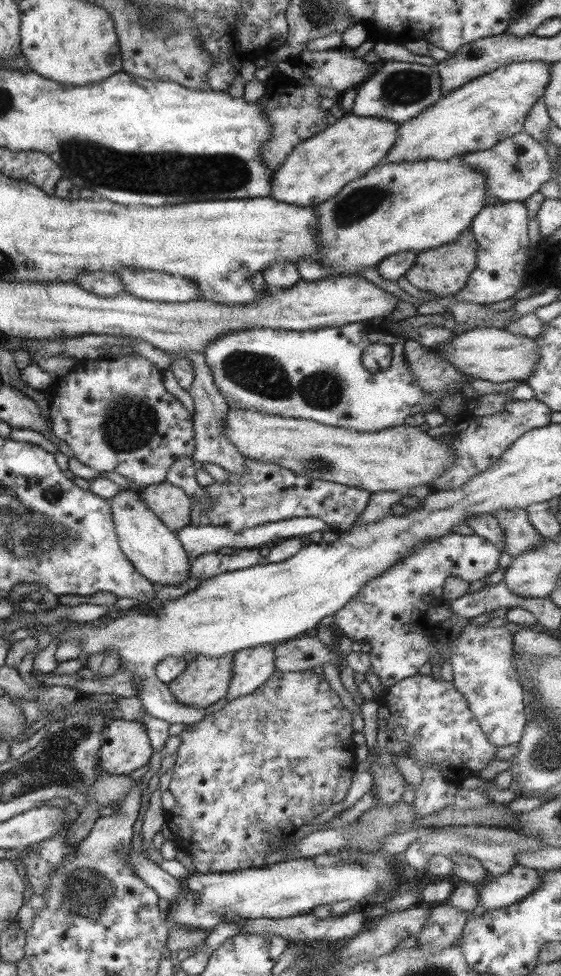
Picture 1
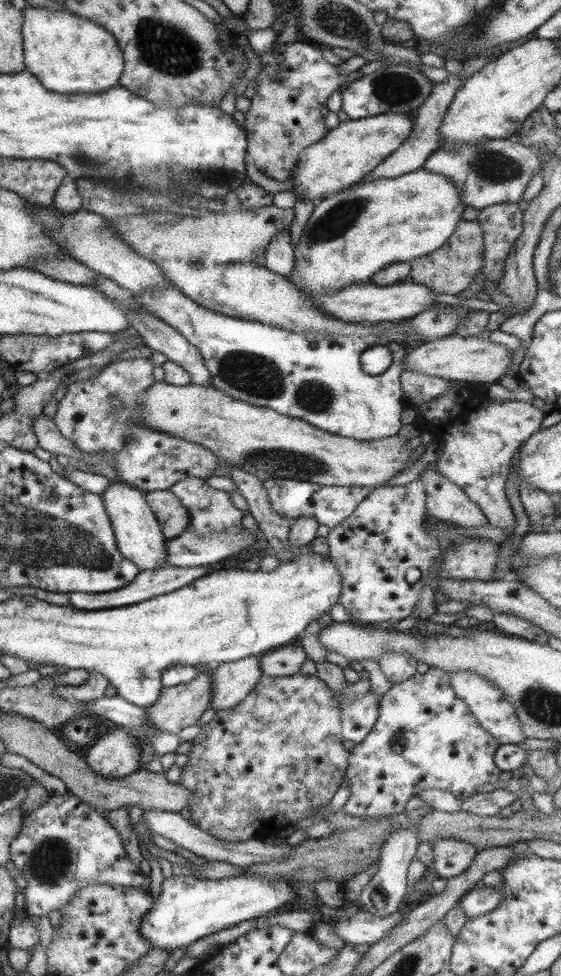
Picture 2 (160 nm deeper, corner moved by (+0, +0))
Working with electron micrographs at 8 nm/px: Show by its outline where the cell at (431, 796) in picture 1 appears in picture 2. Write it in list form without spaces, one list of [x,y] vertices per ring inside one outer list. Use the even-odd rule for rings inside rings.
[[[424,803],[418,809],[405,813],[410,820],[410,822],[408,822],[408,828],[402,828],[397,832],[391,832],[384,840],[385,843],[380,848],[380,857],[377,860],[378,870],[372,879],[362,888],[360,897],[358,898],[364,910],[369,914],[383,917],[400,910],[401,903],[408,893],[406,870],[419,844],[414,828],[420,816],[429,810],[433,810],[433,808],[429,804]]]

